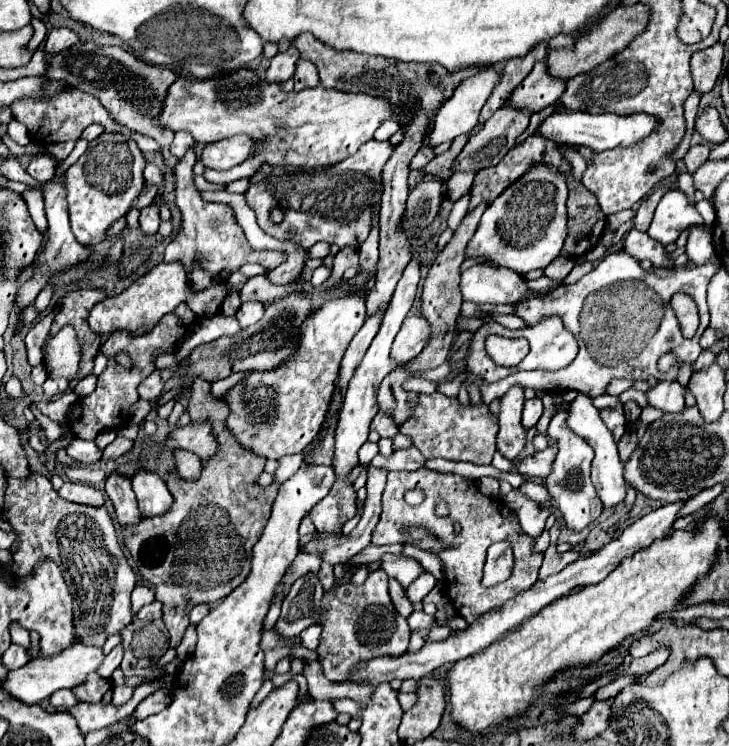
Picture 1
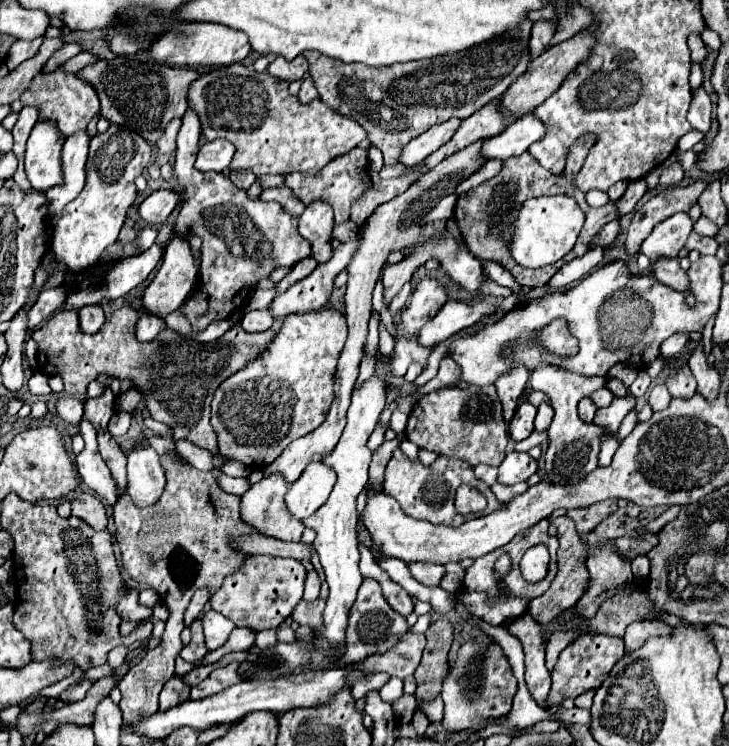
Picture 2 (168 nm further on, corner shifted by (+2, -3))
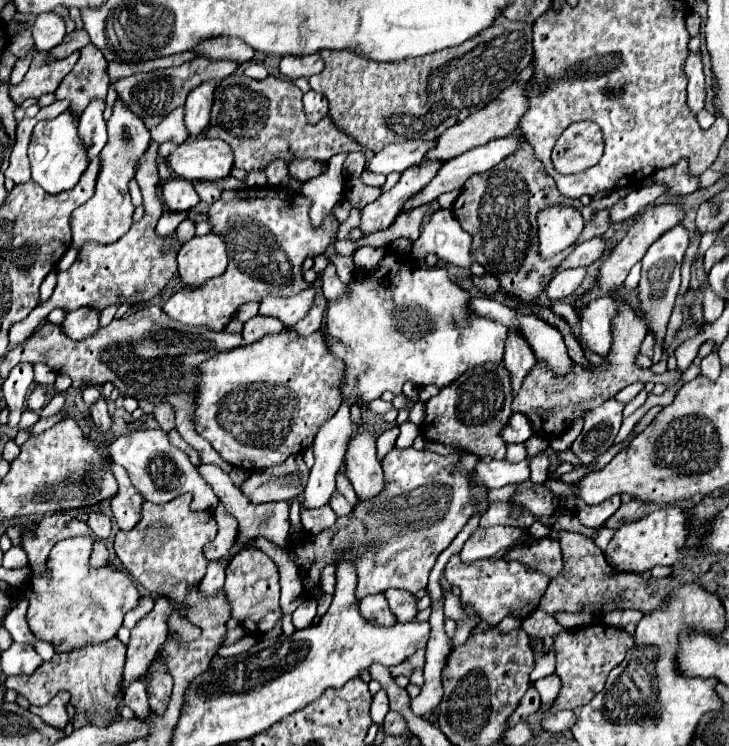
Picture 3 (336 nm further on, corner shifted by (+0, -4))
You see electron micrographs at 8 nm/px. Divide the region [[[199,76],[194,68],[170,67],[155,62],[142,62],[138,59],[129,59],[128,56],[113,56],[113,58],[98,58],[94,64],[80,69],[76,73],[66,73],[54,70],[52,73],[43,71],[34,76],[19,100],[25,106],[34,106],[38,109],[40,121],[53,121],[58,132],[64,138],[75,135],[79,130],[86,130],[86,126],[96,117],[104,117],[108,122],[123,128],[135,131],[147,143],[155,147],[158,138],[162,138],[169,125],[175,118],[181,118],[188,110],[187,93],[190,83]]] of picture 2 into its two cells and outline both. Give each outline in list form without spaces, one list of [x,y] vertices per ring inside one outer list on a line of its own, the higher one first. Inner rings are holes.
[[[128,56],[98,58],[75,74],[96,91],[100,117],[135,131],[152,147],[162,138],[167,125],[186,114],[189,85],[199,76],[194,68],[170,67],[151,61],[143,63]]]
[[[61,70],[37,73],[26,90],[21,93],[19,100],[25,106],[34,106],[38,109],[38,122],[53,121],[64,138],[75,135],[79,130],[86,130],[86,126],[99,112],[99,99],[93,87],[81,81],[75,73],[66,73]]]

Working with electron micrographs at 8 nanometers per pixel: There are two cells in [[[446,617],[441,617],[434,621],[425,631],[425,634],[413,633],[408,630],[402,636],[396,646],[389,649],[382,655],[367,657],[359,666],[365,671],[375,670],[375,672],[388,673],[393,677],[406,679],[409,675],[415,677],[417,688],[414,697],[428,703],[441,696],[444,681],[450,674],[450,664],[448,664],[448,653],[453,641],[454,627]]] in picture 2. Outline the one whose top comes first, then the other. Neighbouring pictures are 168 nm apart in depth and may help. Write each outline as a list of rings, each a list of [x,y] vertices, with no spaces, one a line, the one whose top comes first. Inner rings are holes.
[[[446,617],[434,621],[425,631],[427,645],[418,668],[413,673],[417,688],[414,697],[428,703],[441,696],[444,681],[450,674],[448,653],[453,641],[454,627]]]
[[[408,630],[392,649],[382,655],[367,657],[359,666],[365,671],[385,671],[393,677],[406,679],[409,675],[413,675],[418,668],[426,645],[425,634],[413,633]]]

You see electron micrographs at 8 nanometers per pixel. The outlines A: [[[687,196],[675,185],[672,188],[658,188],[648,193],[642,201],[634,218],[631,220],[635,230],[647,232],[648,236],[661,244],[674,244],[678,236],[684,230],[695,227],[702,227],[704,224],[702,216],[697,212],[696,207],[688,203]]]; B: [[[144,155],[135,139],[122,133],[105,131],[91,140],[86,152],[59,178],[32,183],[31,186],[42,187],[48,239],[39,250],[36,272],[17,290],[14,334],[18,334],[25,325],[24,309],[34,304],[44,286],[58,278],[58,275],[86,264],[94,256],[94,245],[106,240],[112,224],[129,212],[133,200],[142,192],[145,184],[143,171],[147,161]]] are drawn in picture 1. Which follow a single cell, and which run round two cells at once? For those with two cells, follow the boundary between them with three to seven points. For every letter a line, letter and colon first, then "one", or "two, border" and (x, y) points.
A: two, border (668, 188), (657, 203), (647, 231)
B: two, border (65, 173), (66, 202), (71, 232), (81, 244), (92, 248)

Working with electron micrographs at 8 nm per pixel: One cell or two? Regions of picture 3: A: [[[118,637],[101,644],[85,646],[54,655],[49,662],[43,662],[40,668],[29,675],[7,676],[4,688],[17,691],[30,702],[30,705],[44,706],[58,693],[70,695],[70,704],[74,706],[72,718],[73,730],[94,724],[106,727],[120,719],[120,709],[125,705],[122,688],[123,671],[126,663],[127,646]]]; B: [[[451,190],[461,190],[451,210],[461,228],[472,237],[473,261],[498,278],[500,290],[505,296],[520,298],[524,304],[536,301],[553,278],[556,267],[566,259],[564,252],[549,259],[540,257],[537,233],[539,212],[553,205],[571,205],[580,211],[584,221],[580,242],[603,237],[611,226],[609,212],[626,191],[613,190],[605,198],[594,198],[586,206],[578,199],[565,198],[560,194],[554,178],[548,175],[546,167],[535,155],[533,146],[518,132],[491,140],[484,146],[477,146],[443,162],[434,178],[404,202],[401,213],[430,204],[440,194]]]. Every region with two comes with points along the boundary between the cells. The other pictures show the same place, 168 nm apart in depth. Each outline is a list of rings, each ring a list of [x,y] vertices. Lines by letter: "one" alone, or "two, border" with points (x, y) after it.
A: one
B: two, border (522, 138), (512, 153), (509, 153), (489, 169), (474, 173), (461, 186), (461, 189)

